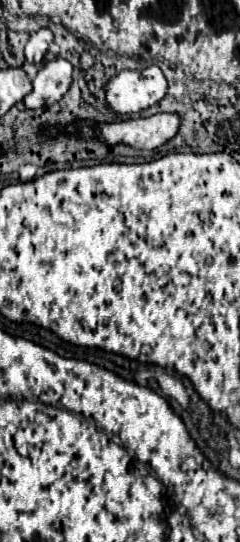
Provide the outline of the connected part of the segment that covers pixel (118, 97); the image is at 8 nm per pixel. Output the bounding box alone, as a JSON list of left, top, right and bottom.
[104,66,166,114]

